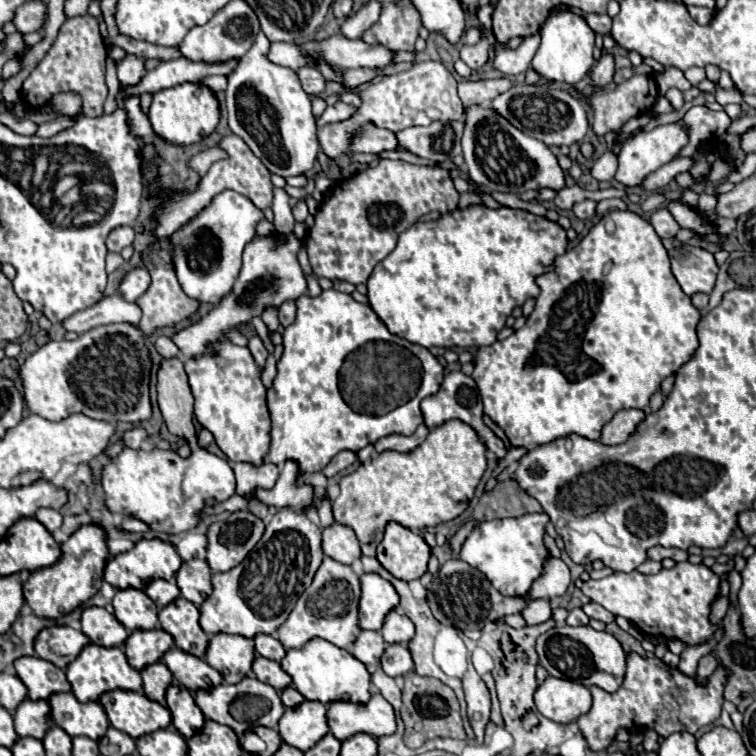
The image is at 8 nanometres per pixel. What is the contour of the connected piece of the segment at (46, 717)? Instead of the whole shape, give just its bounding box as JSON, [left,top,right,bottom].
[14,700,52,740]

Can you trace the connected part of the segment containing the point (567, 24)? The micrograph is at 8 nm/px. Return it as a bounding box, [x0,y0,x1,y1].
[532,12,594,86]

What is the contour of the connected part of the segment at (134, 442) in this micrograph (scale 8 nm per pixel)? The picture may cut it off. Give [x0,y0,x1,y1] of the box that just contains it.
[124,426,148,448]

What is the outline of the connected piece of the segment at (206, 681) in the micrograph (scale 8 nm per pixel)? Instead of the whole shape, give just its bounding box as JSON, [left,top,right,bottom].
[162,648,222,692]

